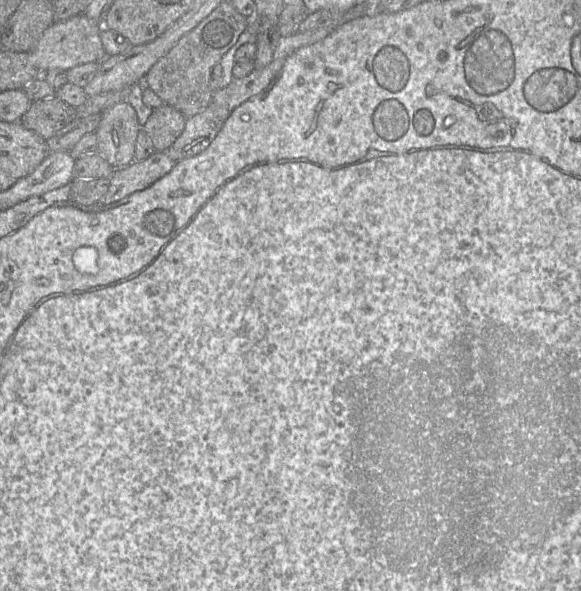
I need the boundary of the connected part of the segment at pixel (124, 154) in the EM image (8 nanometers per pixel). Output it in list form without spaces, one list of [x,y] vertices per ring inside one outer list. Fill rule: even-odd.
[[[121,100],[101,113],[95,131],[97,153],[114,169],[128,166],[134,161],[135,144],[142,126],[135,109],[127,100]]]

